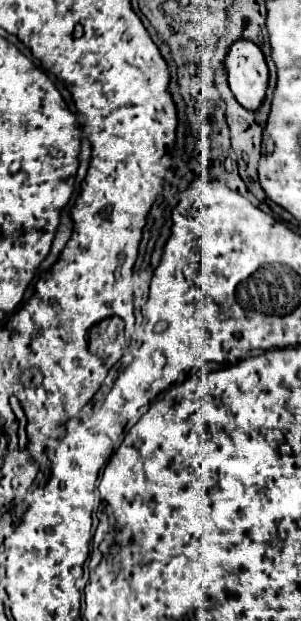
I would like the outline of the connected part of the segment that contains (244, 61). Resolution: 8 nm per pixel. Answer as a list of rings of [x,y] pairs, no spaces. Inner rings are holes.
[[[236,41],[224,59],[228,85],[244,107],[260,107],[268,87],[268,67],[260,47],[252,41]]]

